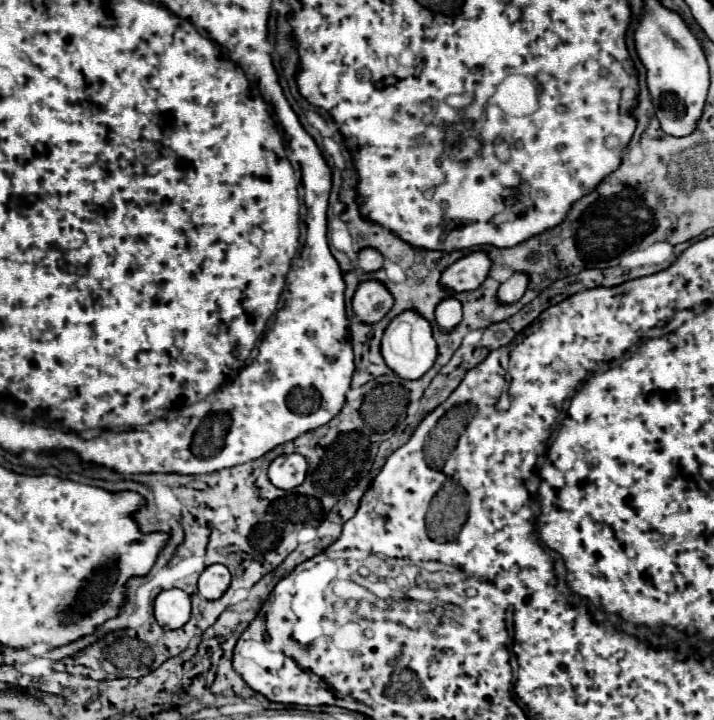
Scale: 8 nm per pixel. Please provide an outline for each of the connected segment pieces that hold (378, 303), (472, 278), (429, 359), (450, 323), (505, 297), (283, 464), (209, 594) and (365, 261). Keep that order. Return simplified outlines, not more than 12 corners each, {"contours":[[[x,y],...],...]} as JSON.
{"contours":[[[364,281],[352,299],[364,323],[378,323],[394,305],[382,281]],[[486,251],[460,257],[442,273],[442,287],[472,291],[488,277]],[[418,311],[396,315],[382,337],[386,365],[420,379],[438,355]],[[446,297],[436,307],[436,321],[444,331],[462,319],[462,303]],[[516,271],[500,285],[500,303],[514,303],[528,289],[528,275]],[[298,453],[270,463],[268,477],[278,489],[304,481],[308,463]],[[208,565],[198,591],[204,599],[220,599],[230,585],[228,567]],[[372,247],[358,253],[358,265],[364,271],[382,267],[384,257]]]}

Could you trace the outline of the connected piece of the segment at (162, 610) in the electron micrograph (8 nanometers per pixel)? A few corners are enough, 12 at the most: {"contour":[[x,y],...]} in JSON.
{"contour":[[182,589],[160,591],[154,617],[164,629],[190,619],[190,597]]}

